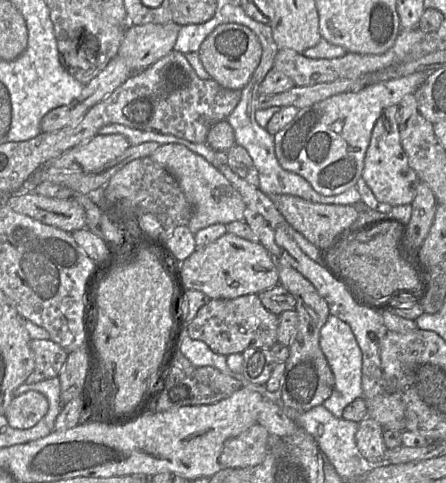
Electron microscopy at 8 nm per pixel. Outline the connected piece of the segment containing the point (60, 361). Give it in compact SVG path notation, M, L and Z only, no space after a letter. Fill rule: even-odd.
M32 339L30 346L34 353L35 370L46 379L58 377L65 365L67 352L51 339Z

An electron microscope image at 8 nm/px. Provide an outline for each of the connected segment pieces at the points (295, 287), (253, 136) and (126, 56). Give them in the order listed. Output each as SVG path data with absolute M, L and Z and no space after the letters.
M278 264L277 268L280 284L296 300L295 310L298 315L296 336L290 345L279 395L284 408L303 413L322 405L331 396L335 385L334 374L319 345L320 331L330 315L329 306L313 284L296 269Z
M254 82L252 85L248 83L242 89L241 99L226 121L234 130L236 144L247 150L258 171L259 190L268 196L289 194L321 204L354 205L360 201L361 194L357 187L352 187L338 195L324 196L316 192L311 184L302 176L282 168L275 154L274 136L266 128L261 127L255 120L257 102L254 101L254 90L258 93L259 89L254 89Z
M169 22L167 24L143 24L143 25L128 25L125 28L125 34L118 49L117 55L122 57L130 71L130 75L133 73L139 73L159 59L169 54L174 50L174 45L180 30L178 24Z

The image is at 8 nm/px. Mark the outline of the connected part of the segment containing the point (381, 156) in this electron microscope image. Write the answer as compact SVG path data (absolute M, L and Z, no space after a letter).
M399 105L385 108L375 123L366 151L362 179L381 203L391 206L412 204L419 178L408 163L408 156L402 147L399 134Z

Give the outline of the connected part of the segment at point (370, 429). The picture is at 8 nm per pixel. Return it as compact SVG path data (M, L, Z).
M371 417L365 418L358 425L357 446L368 462L380 459L388 450L383 440L384 427Z

